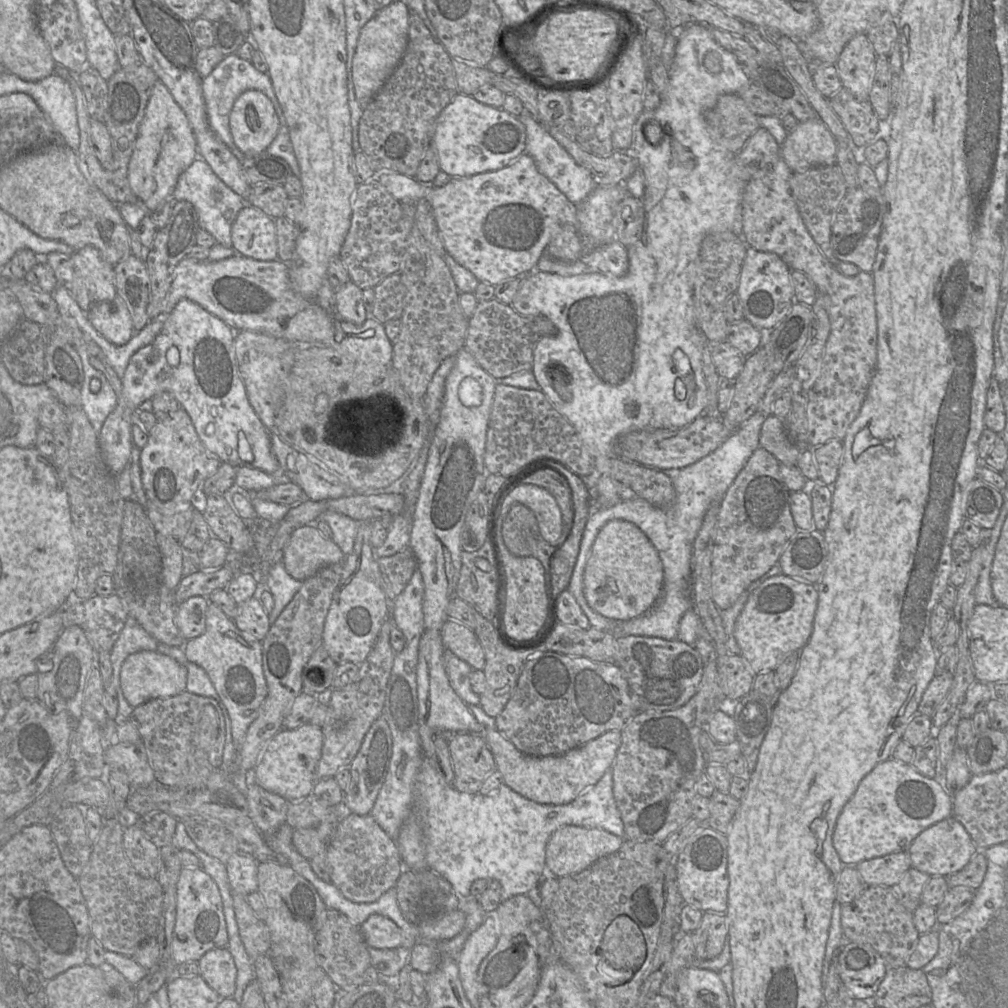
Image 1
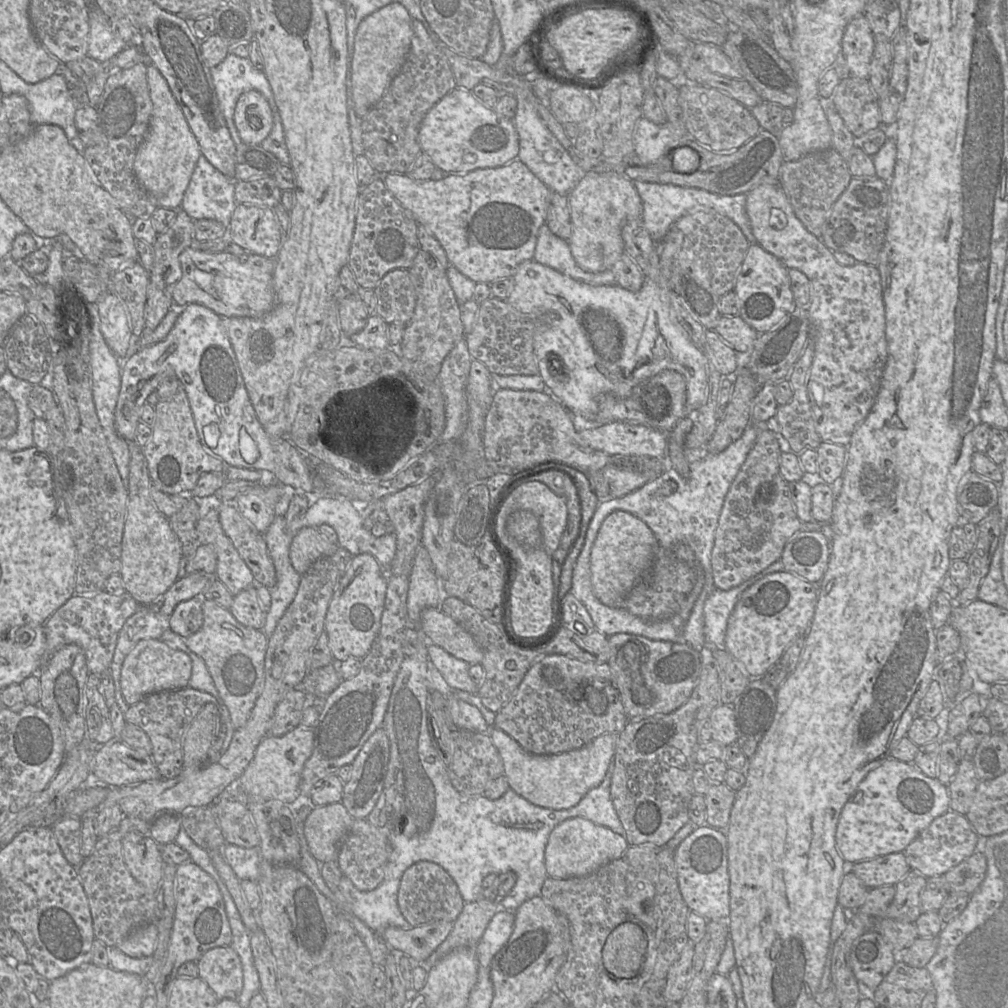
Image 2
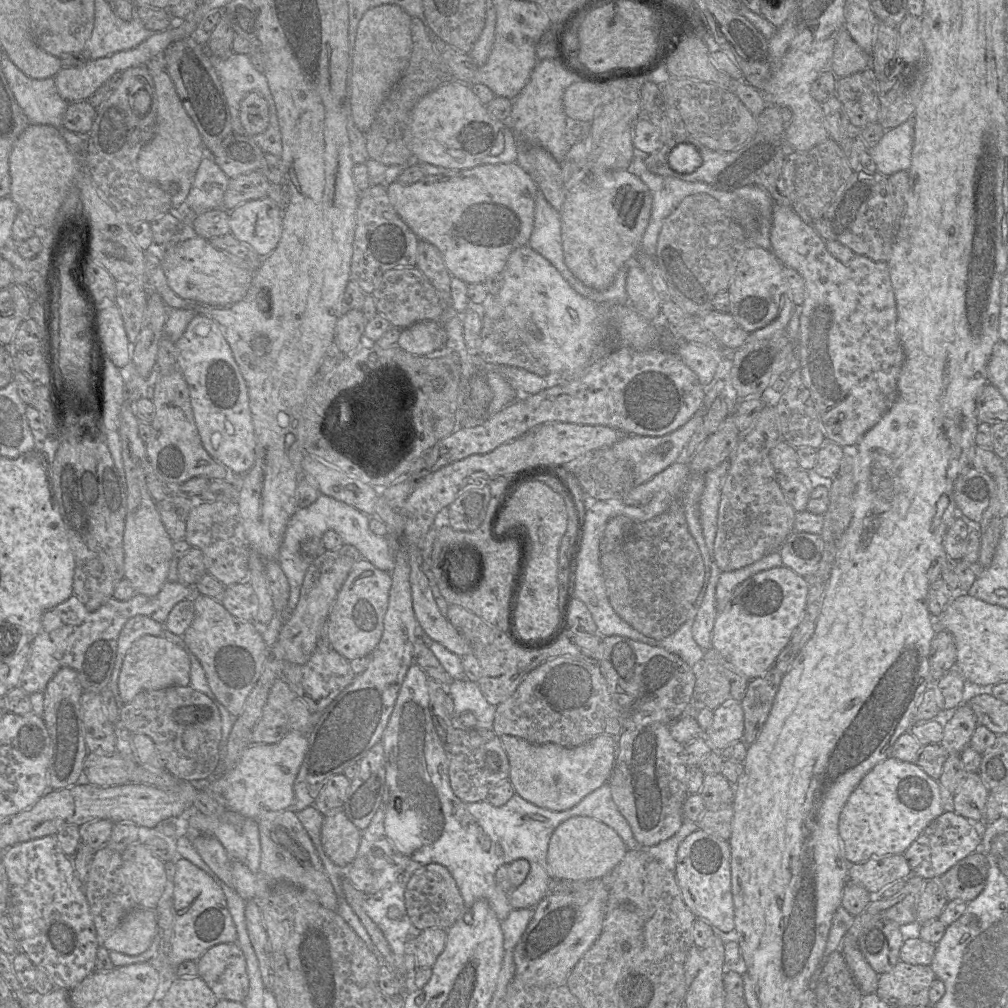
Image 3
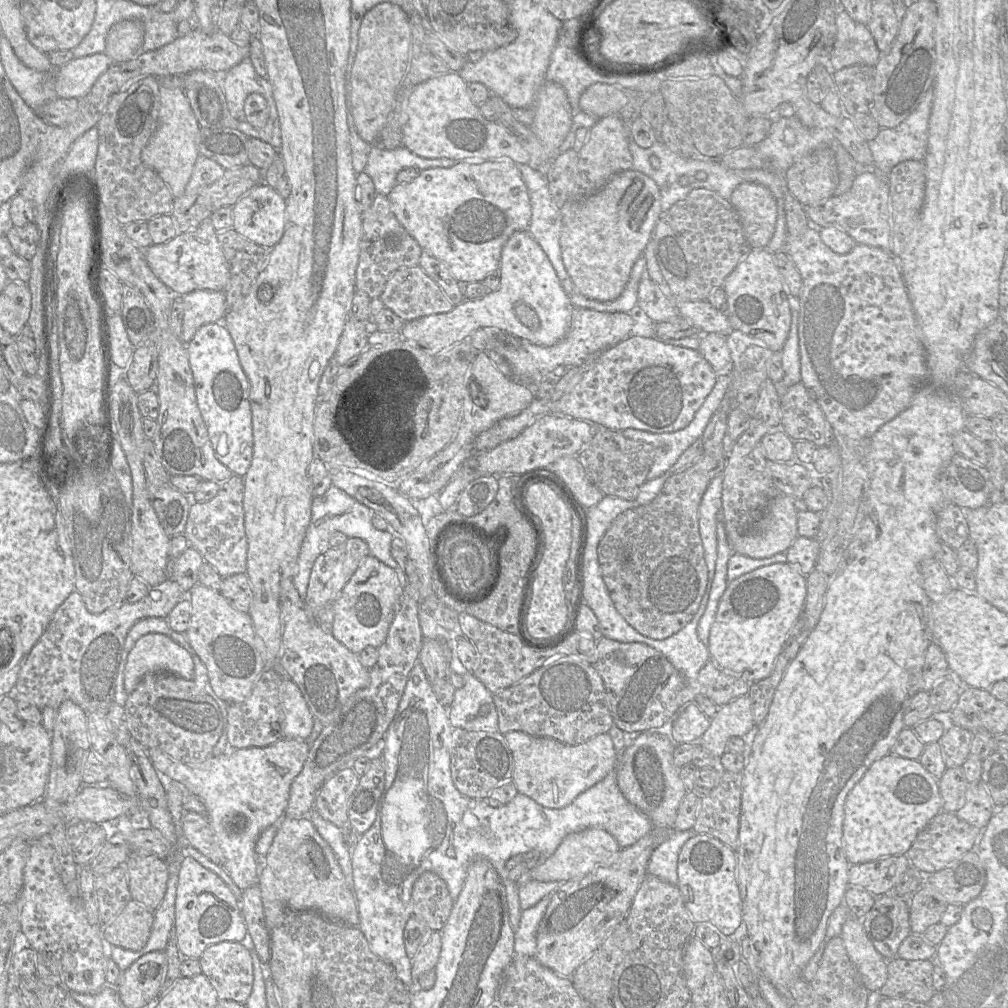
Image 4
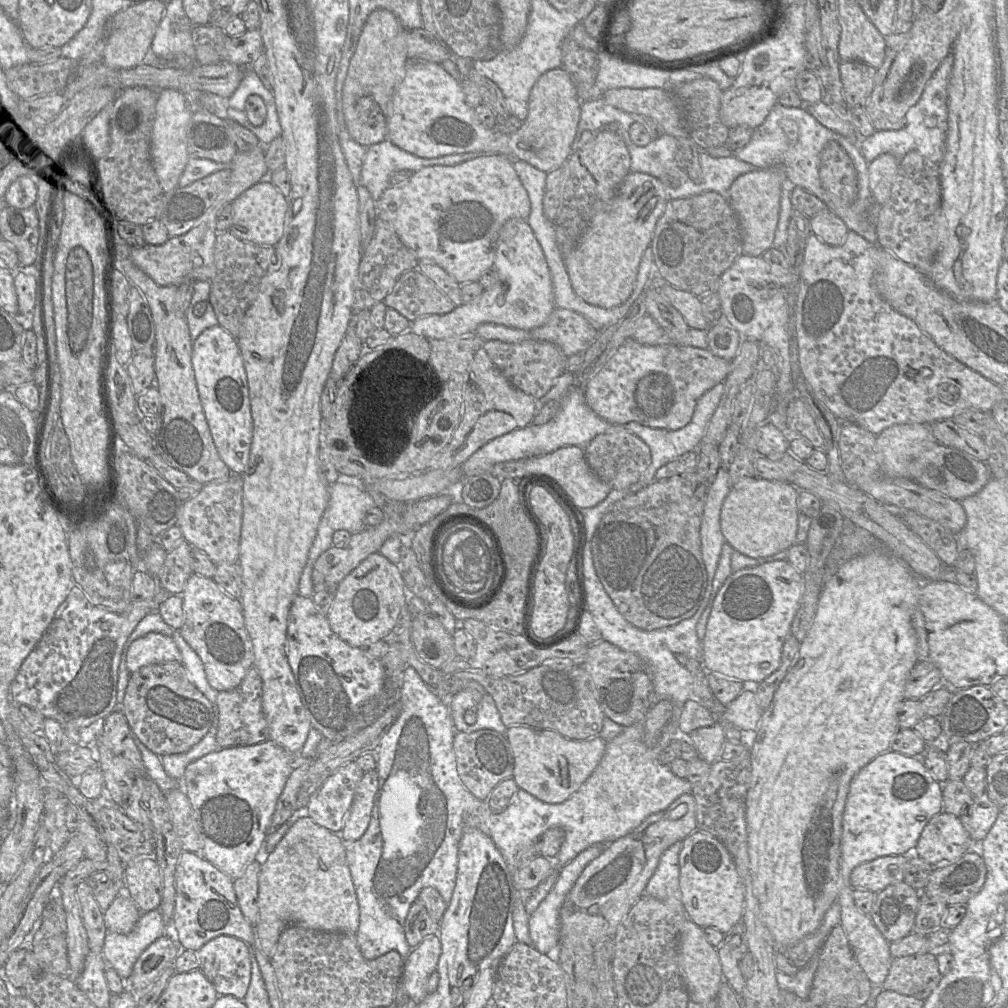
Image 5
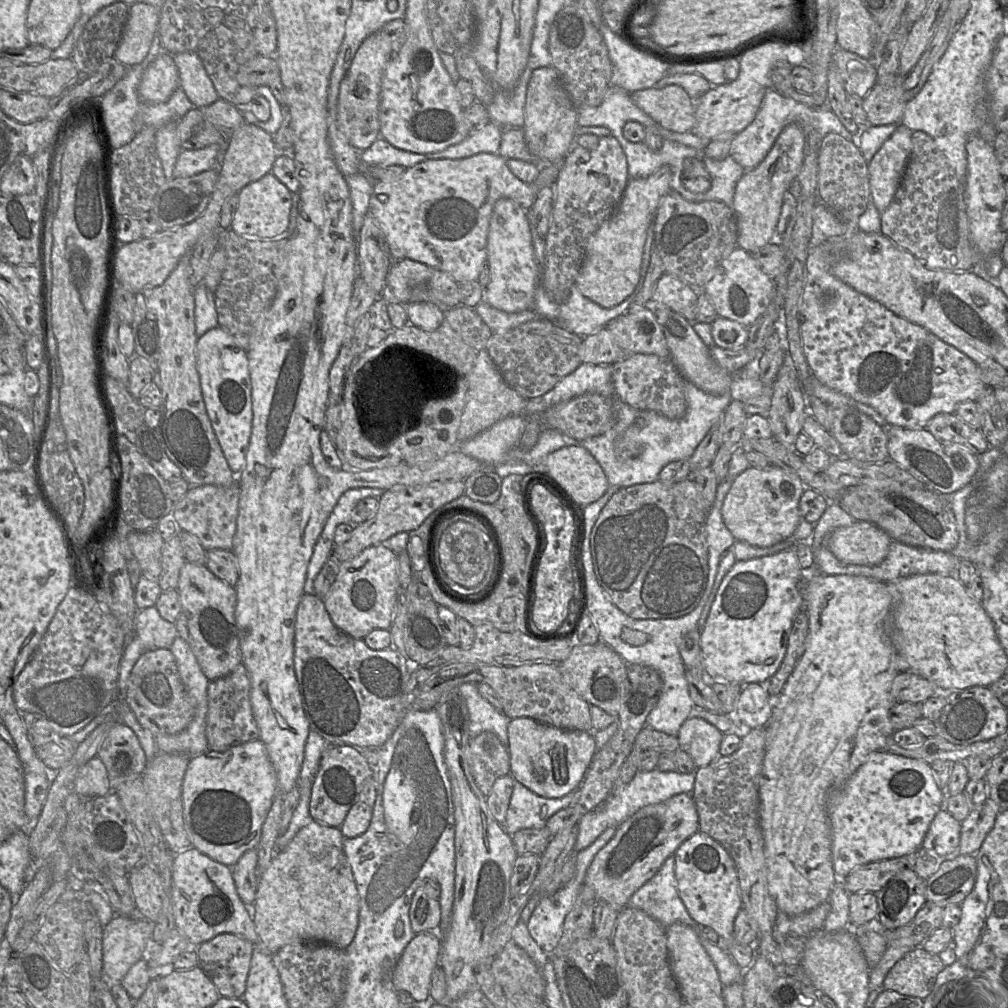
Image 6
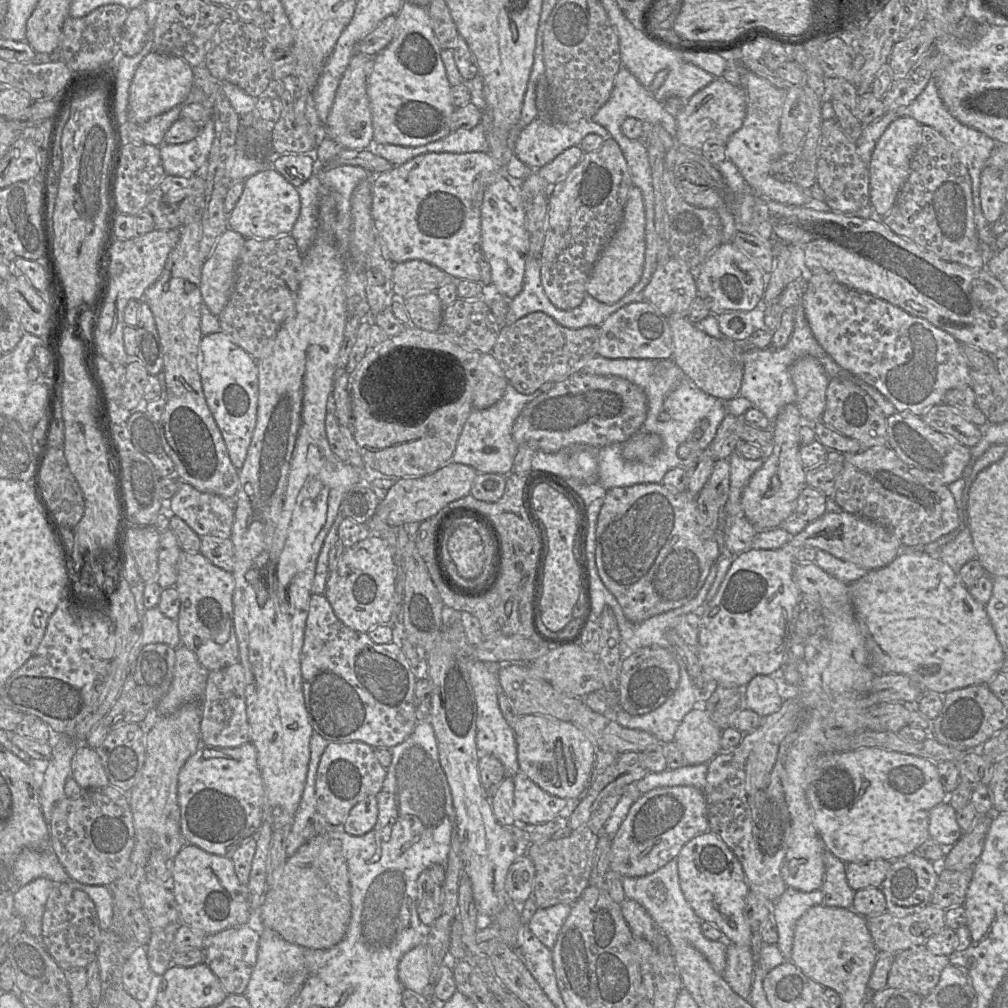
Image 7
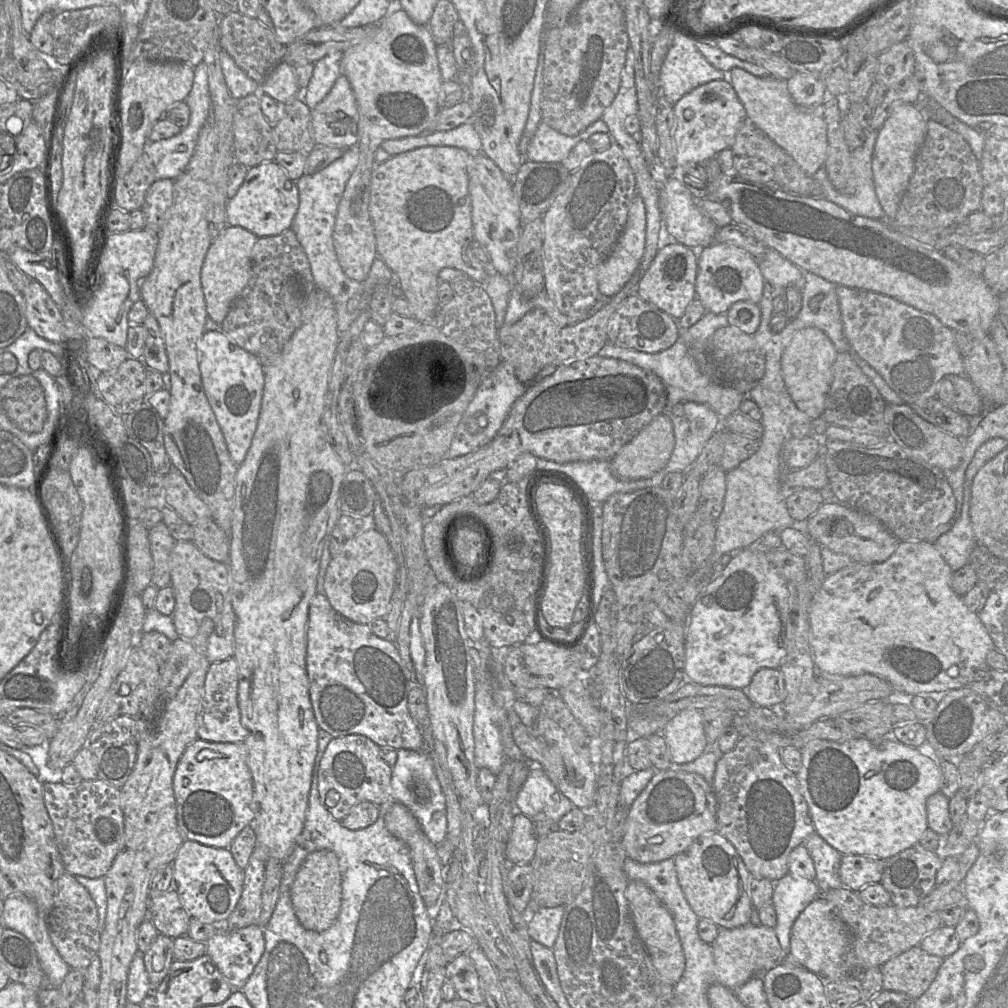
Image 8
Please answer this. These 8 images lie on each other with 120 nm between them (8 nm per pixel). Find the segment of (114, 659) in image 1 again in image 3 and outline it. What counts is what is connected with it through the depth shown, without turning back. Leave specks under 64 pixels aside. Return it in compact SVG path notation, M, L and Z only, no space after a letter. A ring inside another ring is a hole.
M136 615L130 618L123 626L118 638L116 661L111 675L111 681L118 681L118 687L119 687L119 675L120 675L120 671L123 665L125 655L127 654L132 644L136 640L138 640L140 637L144 635L153 635L153 636L161 637L161 634L164 629L166 629L165 623L157 622L154 619L145 615Z

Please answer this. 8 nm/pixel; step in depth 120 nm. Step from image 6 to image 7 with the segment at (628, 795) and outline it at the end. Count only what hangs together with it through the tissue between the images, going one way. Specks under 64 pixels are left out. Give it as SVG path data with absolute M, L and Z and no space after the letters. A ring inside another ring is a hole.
M708 763L687 765L674 770L662 772L649 772L635 783L637 790L642 795L659 787L692 786L704 790Z

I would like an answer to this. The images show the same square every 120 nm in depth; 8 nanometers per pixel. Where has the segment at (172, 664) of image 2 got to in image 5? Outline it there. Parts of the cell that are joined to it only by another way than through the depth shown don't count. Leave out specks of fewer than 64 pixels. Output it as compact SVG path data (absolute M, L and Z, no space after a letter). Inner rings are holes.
M150 632L131 644L126 655L126 666L132 674L150 664L181 660L180 650L172 637Z

